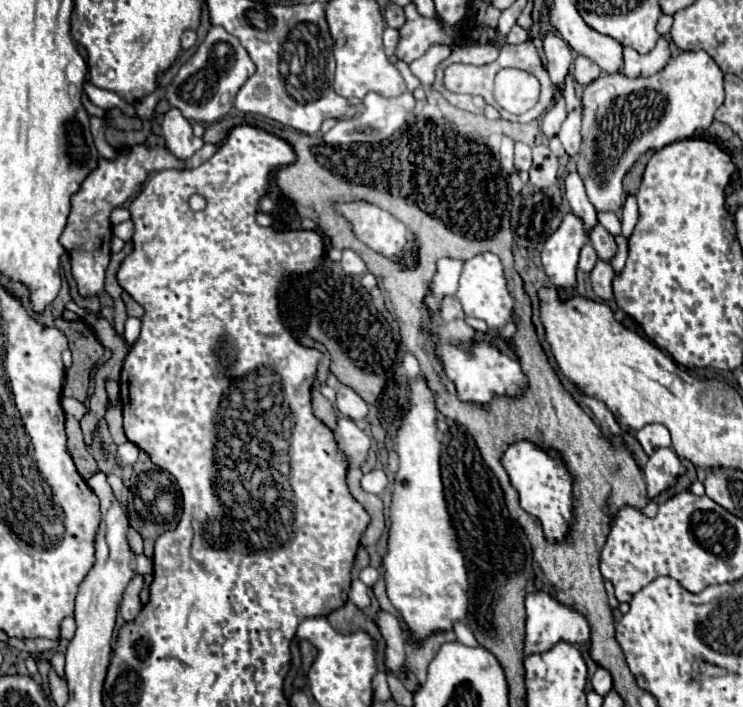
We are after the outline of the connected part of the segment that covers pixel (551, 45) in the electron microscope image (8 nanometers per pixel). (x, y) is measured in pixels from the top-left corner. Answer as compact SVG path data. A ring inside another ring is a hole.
M547 31L545 33L543 49L545 49L547 71L549 71L551 79L559 85L559 89L563 89L563 79L565 79L565 75L571 69L573 53L571 53L569 45L555 31Z

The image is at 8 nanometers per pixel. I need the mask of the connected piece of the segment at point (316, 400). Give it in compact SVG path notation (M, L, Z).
M313 389L313 409L315 409L315 415L327 425L327 427L335 427L337 425L337 415L335 415L335 409L333 405L317 391Z

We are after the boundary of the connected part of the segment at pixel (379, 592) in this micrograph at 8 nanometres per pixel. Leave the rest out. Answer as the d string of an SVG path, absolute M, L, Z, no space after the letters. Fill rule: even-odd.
M379 577L379 581L377 581L371 589L373 589L373 595L377 597L379 605L381 605L385 611L391 611L393 615L397 615L397 611L393 609L393 605L389 603L389 599L387 599L387 595L385 595L385 585L383 585L383 579L381 579L381 577Z

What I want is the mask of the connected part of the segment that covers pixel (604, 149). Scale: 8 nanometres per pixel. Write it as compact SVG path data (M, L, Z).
M683 51L673 57L669 65L651 75L651 77L627 77L623 73L601 75L591 81L583 91L583 127L581 127L581 151L577 159L577 171L585 183L587 197L597 211L617 211L623 205L623 177L629 167L647 151L661 149L669 143L689 139L693 135L701 135L711 121L719 105L723 103L723 71L705 51Z

